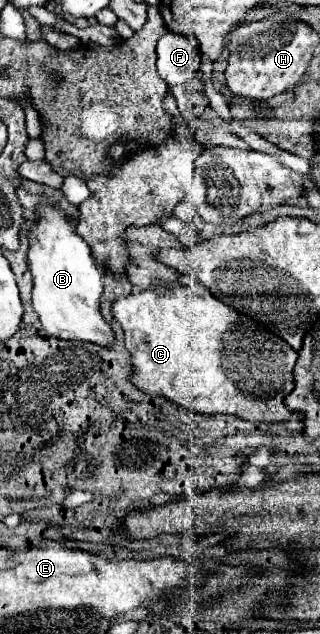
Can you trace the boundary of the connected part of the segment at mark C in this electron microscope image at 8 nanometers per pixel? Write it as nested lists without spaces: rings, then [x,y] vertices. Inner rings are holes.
[[[184,277],[184,283],[176,287],[154,287],[138,295],[120,297],[112,305],[116,321],[124,327],[126,349],[132,353],[134,375],[132,383],[150,395],[164,397],[174,405],[202,415],[234,415],[252,423],[274,421],[300,421],[304,415],[290,411],[284,405],[284,397],[294,389],[294,365],[298,351],[294,351],[284,339],[272,337],[270,331],[260,327],[252,317],[238,313],[236,309],[218,301],[198,281]],[[164,291],[164,297],[158,293]]]

